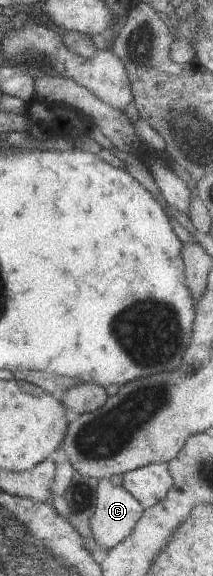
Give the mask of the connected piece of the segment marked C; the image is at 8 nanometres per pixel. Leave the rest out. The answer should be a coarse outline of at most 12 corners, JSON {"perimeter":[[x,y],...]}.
{"perimeter":[[102,479],[89,527],[95,544],[126,540],[143,506]]}

